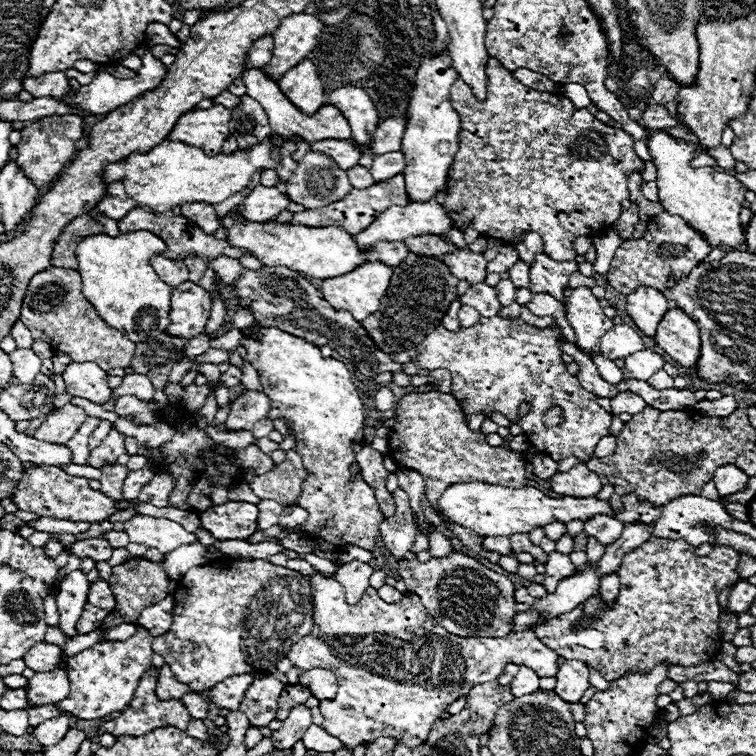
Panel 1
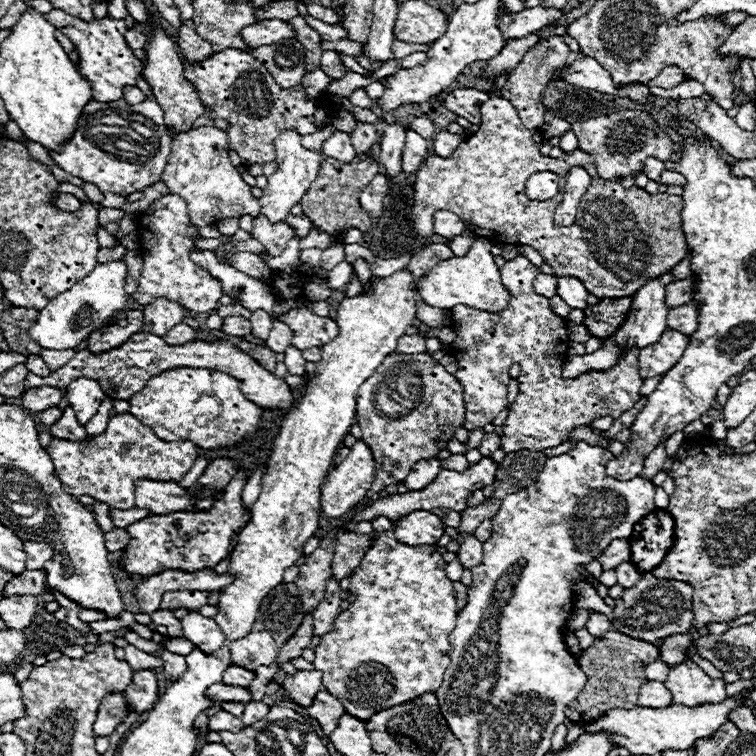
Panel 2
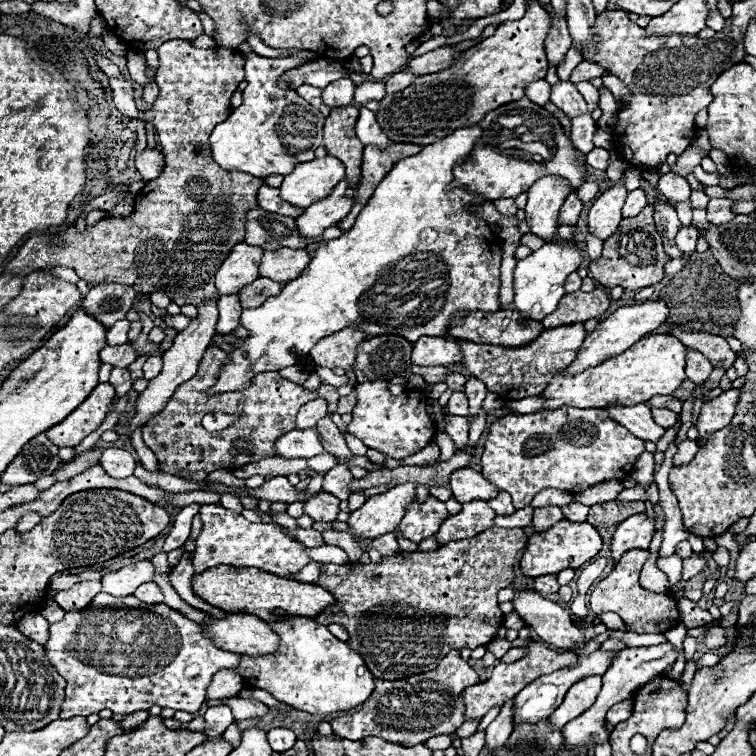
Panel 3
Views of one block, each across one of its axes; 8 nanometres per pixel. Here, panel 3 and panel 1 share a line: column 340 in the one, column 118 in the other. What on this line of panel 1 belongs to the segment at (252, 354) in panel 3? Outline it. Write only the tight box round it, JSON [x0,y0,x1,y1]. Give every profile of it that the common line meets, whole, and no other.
[76,230,172,344]

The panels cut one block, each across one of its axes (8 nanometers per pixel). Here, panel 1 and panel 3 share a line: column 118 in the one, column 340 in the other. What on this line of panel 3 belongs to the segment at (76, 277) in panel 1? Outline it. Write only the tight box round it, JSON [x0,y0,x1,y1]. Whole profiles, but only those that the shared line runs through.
[310,326,368,372]

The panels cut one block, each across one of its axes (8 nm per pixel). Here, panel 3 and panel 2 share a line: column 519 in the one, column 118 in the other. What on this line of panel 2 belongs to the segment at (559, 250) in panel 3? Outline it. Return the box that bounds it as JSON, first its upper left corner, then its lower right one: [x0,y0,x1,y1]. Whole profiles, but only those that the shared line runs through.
[26,260,128,350]

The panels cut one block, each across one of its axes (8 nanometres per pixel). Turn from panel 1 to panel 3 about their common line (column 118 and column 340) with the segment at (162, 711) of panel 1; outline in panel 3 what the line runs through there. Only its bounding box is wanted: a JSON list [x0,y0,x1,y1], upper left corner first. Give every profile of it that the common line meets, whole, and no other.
[330,650,480,746]

